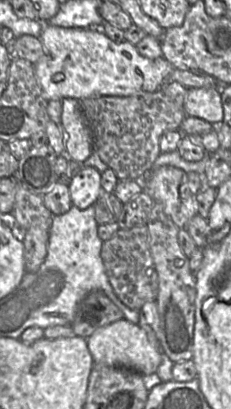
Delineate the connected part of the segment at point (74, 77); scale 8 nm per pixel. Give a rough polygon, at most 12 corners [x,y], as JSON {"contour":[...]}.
{"contour":[[43,23],[47,100],[154,92],[174,66],[100,29]]}

